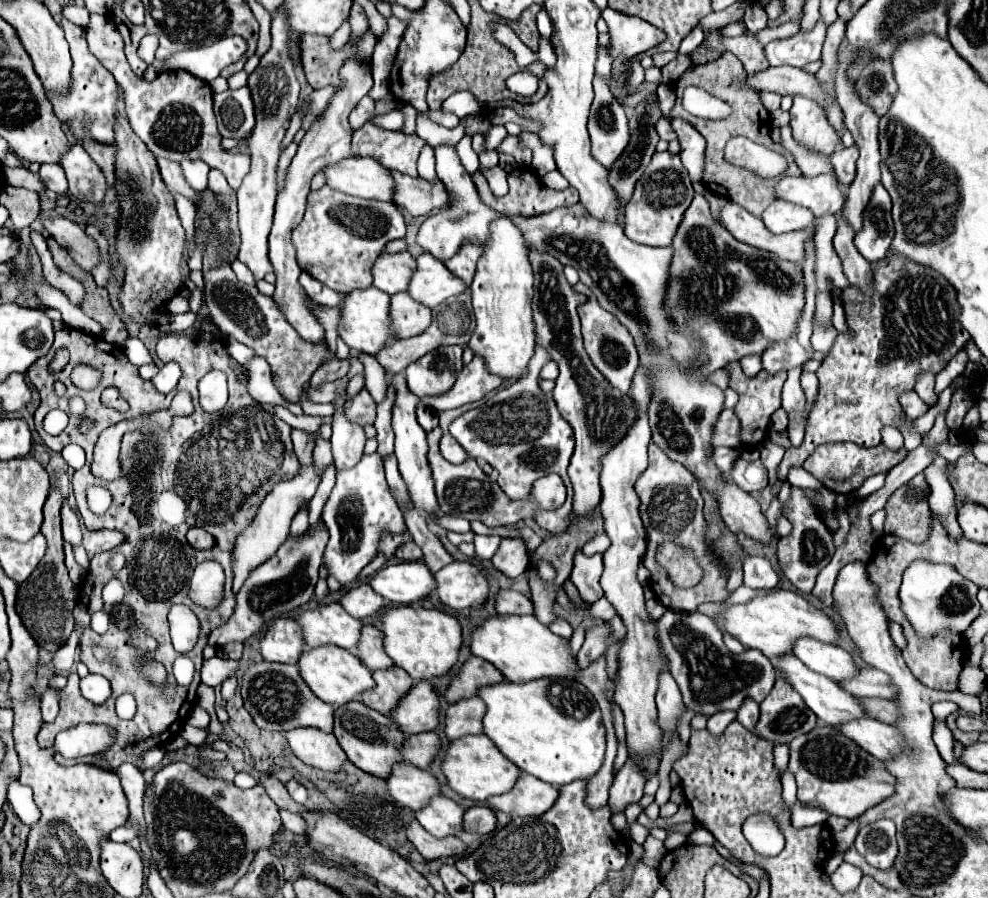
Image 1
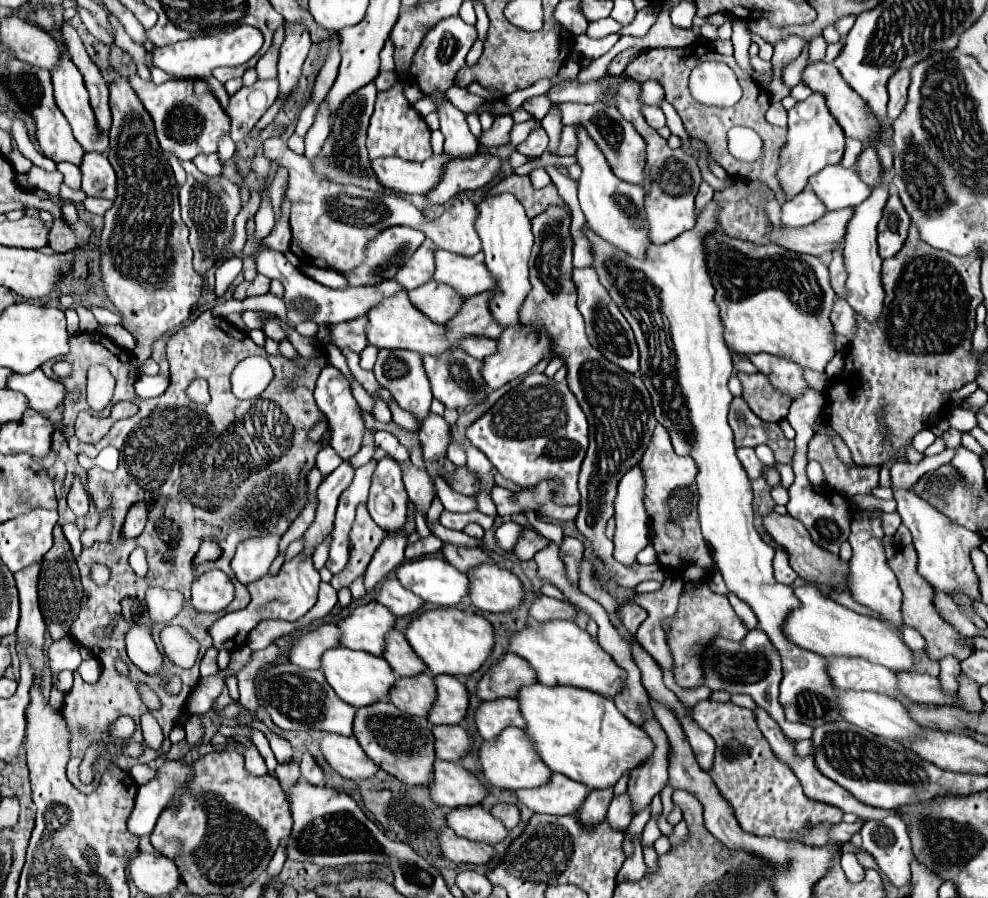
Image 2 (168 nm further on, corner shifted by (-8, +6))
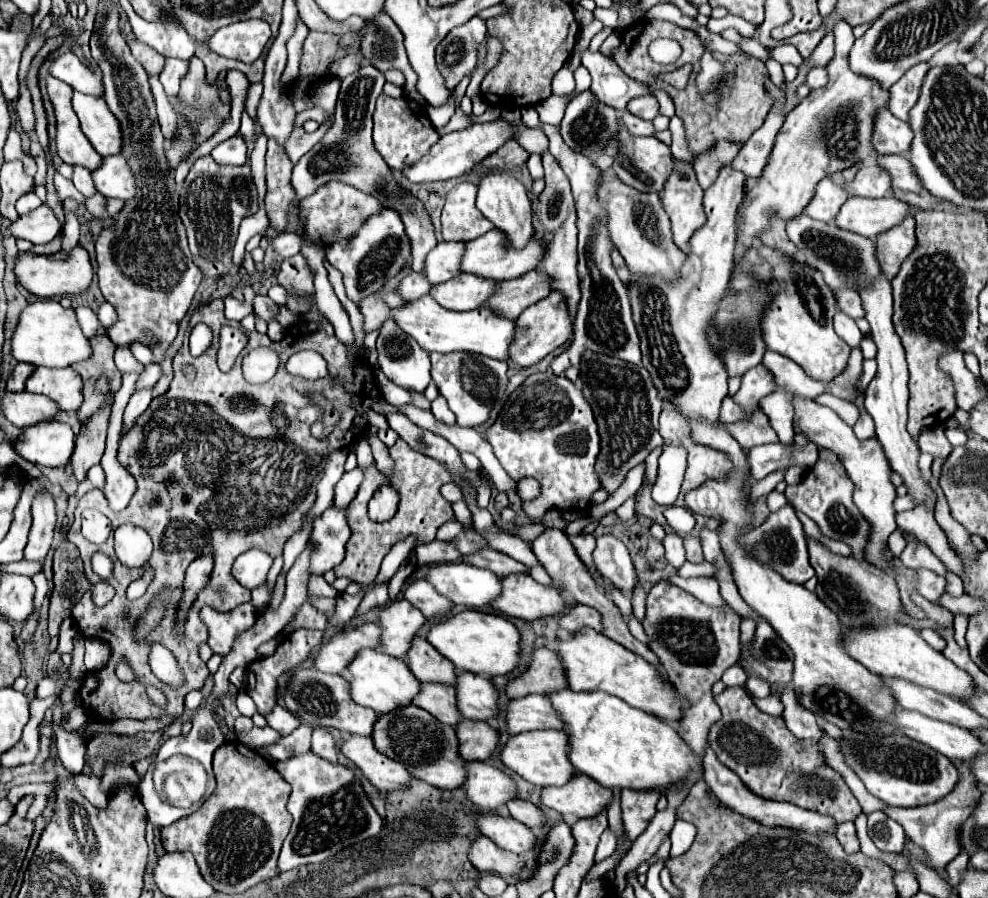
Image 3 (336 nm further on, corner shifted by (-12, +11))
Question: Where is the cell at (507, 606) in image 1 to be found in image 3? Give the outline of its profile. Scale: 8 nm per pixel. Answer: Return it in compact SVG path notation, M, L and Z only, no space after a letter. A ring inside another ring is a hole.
M575 605L573 609L569 609L569 613L565 613L559 621L559 625L567 631L567 633L577 633L581 631L583 627L591 627L595 629L597 633L603 631L603 623L601 623L601 617L599 617L599 611L595 611L593 607L587 607L587 605Z

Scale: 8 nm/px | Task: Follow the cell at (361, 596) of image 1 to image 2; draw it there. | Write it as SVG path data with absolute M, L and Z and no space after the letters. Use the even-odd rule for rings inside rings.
M387 578L379 586L379 590L375 592L375 602L383 604L385 608L389 608L395 616L415 614L425 604L419 596L415 596L409 590L405 590L395 578Z

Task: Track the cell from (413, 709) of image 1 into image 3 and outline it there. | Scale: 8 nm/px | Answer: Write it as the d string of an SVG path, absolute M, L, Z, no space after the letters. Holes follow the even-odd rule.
M475 673L457 675L457 705L463 717L487 721L499 715L499 693L489 677Z

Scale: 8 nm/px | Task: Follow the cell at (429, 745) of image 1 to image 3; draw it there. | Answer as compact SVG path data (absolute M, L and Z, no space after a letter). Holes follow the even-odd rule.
M461 719L455 731L459 737L459 753L465 761L489 761L499 743L499 731L485 721Z

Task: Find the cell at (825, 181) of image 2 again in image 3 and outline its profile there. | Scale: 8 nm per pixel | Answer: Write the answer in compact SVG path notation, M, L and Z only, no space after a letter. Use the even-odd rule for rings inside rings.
M879 165L861 167L853 185L845 185L843 181L841 185L847 193L851 193L853 189L853 195L859 197L885 197L891 193L891 175L887 175L887 171L883 171L883 167Z

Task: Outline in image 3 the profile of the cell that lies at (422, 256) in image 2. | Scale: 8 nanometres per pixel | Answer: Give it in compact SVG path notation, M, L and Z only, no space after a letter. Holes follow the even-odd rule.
M437 243L437 247L427 255L425 263L425 277L437 285L447 279L453 279L455 275L461 275L459 271L459 259L463 257L465 243Z

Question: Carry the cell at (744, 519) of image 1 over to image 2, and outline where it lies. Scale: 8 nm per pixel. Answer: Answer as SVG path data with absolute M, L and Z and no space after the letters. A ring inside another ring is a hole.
M767 512L767 514L763 516L763 526L765 526L765 530L769 532L769 536L771 536L781 548L787 550L791 568L793 568L801 578L805 578L807 582L831 584L833 588L841 588L841 586L845 584L845 580L847 580L847 562L841 562L839 556L833 556L833 554L825 552L823 548L819 548L819 546L811 540L809 532L805 530L805 526L803 526L799 520L791 518L789 514L781 516L781 514L777 514L777 512Z

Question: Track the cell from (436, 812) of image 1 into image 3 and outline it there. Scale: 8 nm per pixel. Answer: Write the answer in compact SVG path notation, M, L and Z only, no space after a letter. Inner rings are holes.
M491 813L479 817L479 829L485 837L493 839L499 847L513 851L517 855L527 853L537 843L535 833L527 825L515 819L505 819L505 817L491 815Z

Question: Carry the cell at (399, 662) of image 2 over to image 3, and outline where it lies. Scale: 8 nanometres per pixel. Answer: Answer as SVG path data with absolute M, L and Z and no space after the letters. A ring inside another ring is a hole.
M415 637L413 647L409 651L409 669L415 673L415 677L421 683L447 683L455 685L455 665L439 655L427 639Z

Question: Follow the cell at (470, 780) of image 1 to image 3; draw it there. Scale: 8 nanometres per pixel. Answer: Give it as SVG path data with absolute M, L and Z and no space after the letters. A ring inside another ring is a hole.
M527 731L513 735L505 749L501 751L503 763L519 773L523 779L527 779L533 785L539 787L551 787L551 785L565 785L577 771L573 763L569 761L569 739L563 731Z

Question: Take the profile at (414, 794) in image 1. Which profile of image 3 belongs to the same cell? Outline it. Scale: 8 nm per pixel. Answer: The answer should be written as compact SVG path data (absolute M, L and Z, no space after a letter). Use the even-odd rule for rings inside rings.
M471 761L465 769L467 781L463 789L467 791L469 801L479 805L483 811L495 811L499 807L505 807L511 799L517 797L515 781L501 769L485 761Z

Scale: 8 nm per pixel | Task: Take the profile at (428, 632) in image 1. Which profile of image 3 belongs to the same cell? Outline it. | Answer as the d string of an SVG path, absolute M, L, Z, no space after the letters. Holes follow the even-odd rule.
M477 609L461 611L457 615L451 615L447 621L435 625L427 641L441 653L445 655L457 671L469 671L469 673L479 673L483 677L497 677L497 675L507 675L519 665L519 631L517 627L495 613L483 613Z

